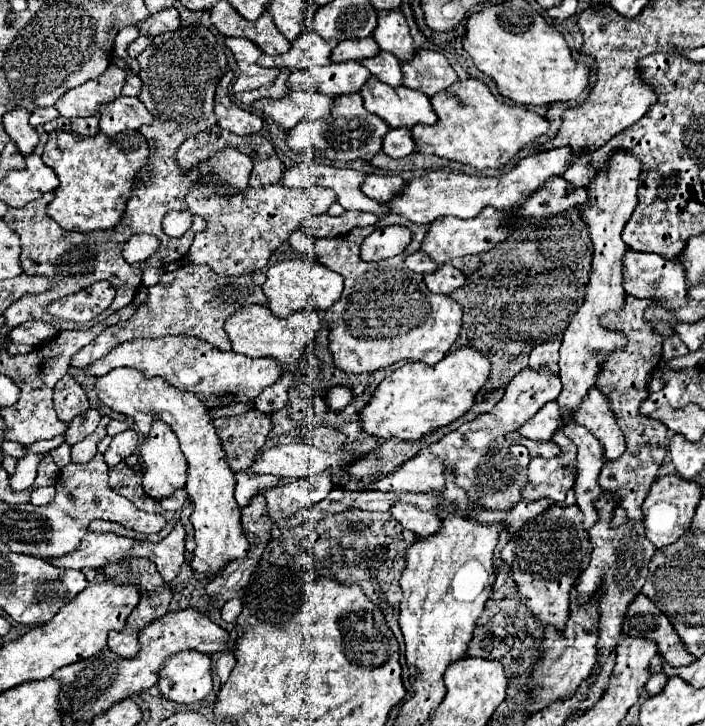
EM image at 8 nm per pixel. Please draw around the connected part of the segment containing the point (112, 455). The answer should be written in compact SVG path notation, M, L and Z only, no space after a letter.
M125 430L117 436L113 436L107 452L103 454L105 458L105 464L111 468L111 466L117 466L119 462L123 462L127 456L134 454L139 444L139 434L135 430Z

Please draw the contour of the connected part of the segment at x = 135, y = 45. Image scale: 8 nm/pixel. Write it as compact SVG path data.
M139 36L135 42L129 44L129 48L127 48L129 56L131 56L131 58L137 58L137 56L139 56L139 54L141 54L141 52L151 44L151 42L153 42L153 40L147 38L147 36Z

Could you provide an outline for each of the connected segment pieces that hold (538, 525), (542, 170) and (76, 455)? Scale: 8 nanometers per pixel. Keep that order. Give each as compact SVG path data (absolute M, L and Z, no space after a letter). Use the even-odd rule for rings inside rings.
M549 506L545 512L525 522L501 550L501 560L509 566L511 578L527 610L541 626L565 630L569 618L569 584L585 570L591 558L589 536L583 528L583 512L573 506Z
M555 148L547 152L537 152L533 156L521 158L509 172L497 176L479 176L479 174L461 174L461 172L425 172L419 178L413 178L407 188L391 202L391 214L409 218L415 224L431 224L443 216L473 218L485 206L497 210L511 210L513 206L523 204L529 194L533 194L549 176L559 176L567 170L571 160L571 148Z
M103 416L101 422L99 422L99 426L97 426L97 430L95 430L91 436L87 436L83 442L79 442L79 444L75 444L75 446L71 448L72 462L87 462L95 456L95 452L97 452L97 442L107 434L107 432L105 432L105 426L109 424L109 420L111 420L109 416Z

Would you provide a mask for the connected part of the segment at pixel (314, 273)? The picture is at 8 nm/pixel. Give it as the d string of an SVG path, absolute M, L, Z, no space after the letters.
M287 260L271 266L267 270L267 282L263 284L267 296L267 308L277 318L287 318L297 310L327 310L331 308L341 292L343 292L343 276L325 268L319 262L305 262L305 260Z

